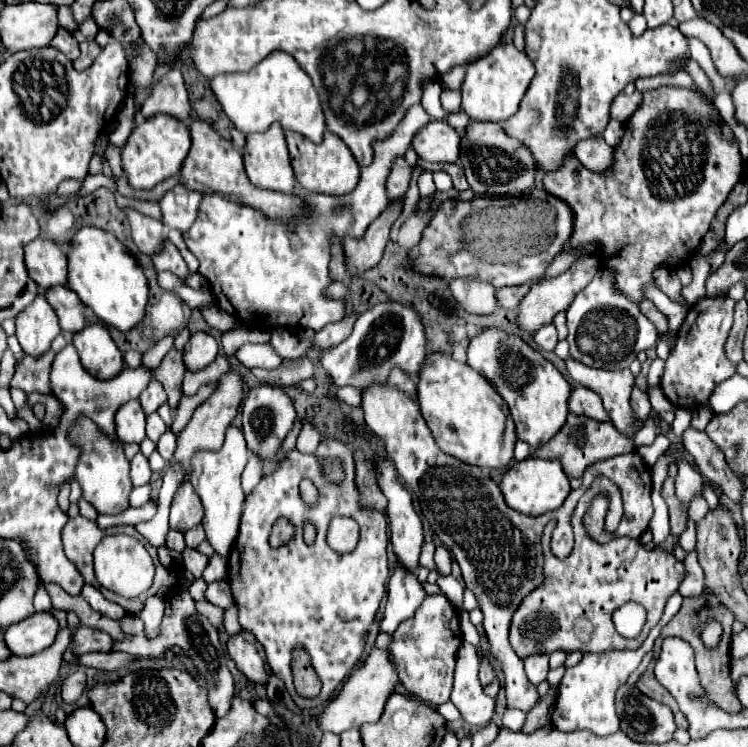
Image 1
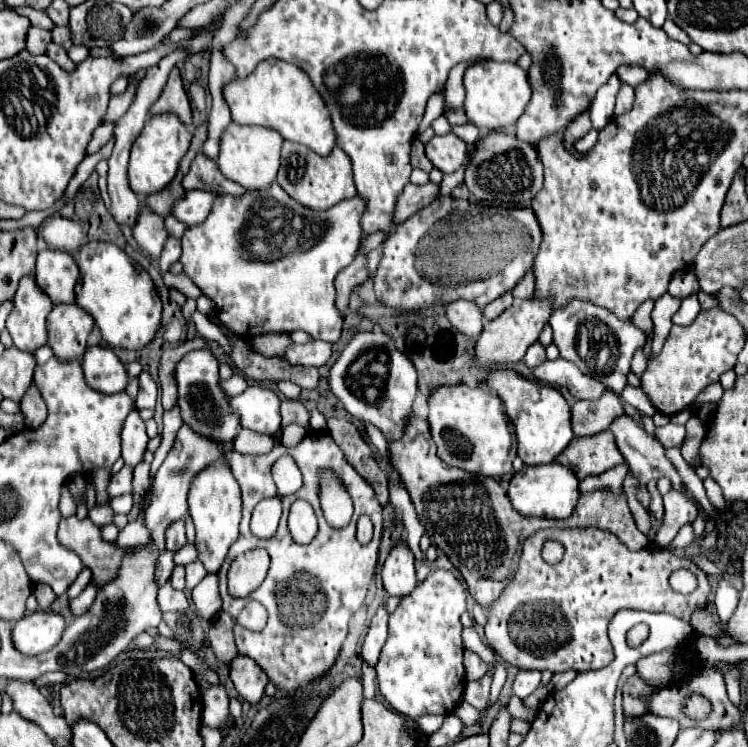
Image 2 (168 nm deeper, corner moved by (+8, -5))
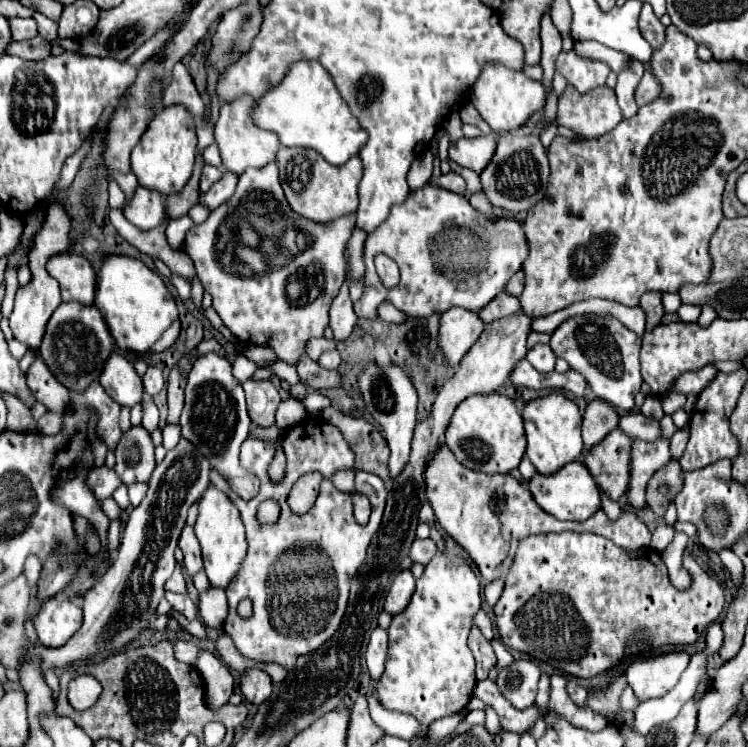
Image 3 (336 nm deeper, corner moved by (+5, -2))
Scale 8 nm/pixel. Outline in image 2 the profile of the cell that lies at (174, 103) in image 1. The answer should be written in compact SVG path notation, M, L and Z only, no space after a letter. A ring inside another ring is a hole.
M178 67L172 69L170 79L168 79L166 87L162 89L162 95L160 95L158 101L152 105L150 111L152 111L152 115L158 115L158 113L176 113L186 127L192 125L190 99L188 99L186 91L184 91L184 85L182 85Z

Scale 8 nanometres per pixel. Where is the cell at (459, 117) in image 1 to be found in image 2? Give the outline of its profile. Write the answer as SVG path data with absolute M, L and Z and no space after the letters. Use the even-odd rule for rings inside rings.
M466 123L466 125L452 127L452 133L454 133L454 135L458 135L458 137L460 137L462 141L466 141L468 145L472 145L472 143L478 139L480 129L478 129L476 125L472 125L472 123Z

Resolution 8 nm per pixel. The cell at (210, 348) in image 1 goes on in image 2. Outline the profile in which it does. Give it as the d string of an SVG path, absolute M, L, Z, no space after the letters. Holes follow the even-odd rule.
M210 349L190 351L176 367L176 381L178 381L178 407L182 413L182 421L198 435L208 437L218 443L234 441L240 429L240 415L230 407L230 397L220 387L218 375L218 359L212 355Z

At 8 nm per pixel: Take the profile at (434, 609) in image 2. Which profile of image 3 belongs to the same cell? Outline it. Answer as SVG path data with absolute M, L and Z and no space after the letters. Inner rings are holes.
M437 552L435 558L425 566L423 576L417 580L417 588L415 588L413 598L409 600L409 606L401 614L395 614L393 620L391 620L391 626L389 626L389 654L387 654L387 662L385 662L385 672L379 678L379 682L377 682L377 698L379 698L379 702L381 702L383 708L411 714L411 716L415 716L421 722L423 728L427 728L433 720L449 716L449 714L455 714L455 712L461 712L469 704L477 680L475 680L475 660L473 660L471 650L467 648L467 636L469 636L469 630L471 630L471 618L475 616L475 612L479 608L481 608L481 586L479 586L479 580L477 580L475 572L469 568L467 560L463 560L459 556L449 556L449 554Z

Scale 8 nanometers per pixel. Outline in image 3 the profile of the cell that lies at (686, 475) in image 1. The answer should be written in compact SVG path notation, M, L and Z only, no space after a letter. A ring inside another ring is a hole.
M661 524L655 528L653 532L653 540L651 540L651 548L655 550L665 550L665 546L673 540L673 534L675 534L675 528L669 526L669 524Z

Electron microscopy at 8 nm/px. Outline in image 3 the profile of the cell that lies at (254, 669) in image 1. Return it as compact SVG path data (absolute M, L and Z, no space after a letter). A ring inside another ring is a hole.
M249 668L245 670L245 674L241 674L239 690L245 696L245 700L251 704L263 704L265 698L271 696L271 688L273 684L269 674L265 674L259 668Z

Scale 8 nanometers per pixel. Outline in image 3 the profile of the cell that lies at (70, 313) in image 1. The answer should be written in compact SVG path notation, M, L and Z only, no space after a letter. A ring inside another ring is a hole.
M63 302L53 312L39 352L53 372L53 376L71 390L85 390L101 374L107 356L113 350L113 338L101 312L95 306L79 306L77 302Z

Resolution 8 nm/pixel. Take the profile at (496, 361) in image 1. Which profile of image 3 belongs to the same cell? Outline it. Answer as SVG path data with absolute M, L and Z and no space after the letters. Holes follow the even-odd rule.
M549 394L543 398L535 398L525 402L521 416L525 422L525 434L527 434L525 454L541 474L553 474L567 462L573 462L579 458L583 450L581 412L573 400L565 398L563 394Z

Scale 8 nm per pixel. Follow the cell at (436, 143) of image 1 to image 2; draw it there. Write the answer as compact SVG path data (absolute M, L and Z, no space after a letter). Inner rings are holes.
M454 133L434 135L426 145L426 155L442 173L456 171L466 161L466 143Z

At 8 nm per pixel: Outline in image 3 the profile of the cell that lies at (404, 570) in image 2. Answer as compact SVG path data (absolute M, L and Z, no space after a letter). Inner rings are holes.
M399 570L395 574L395 580L385 596L385 610L389 614L399 614L405 610L405 606L409 604L411 596L415 590L415 578L411 574L411 570Z

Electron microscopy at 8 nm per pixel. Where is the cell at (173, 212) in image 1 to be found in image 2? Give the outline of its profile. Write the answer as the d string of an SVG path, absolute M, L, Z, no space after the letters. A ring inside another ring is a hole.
M202 189L188 191L186 197L174 205L174 217L184 221L188 227L198 225L208 217L216 197L218 193L214 191L202 191Z

